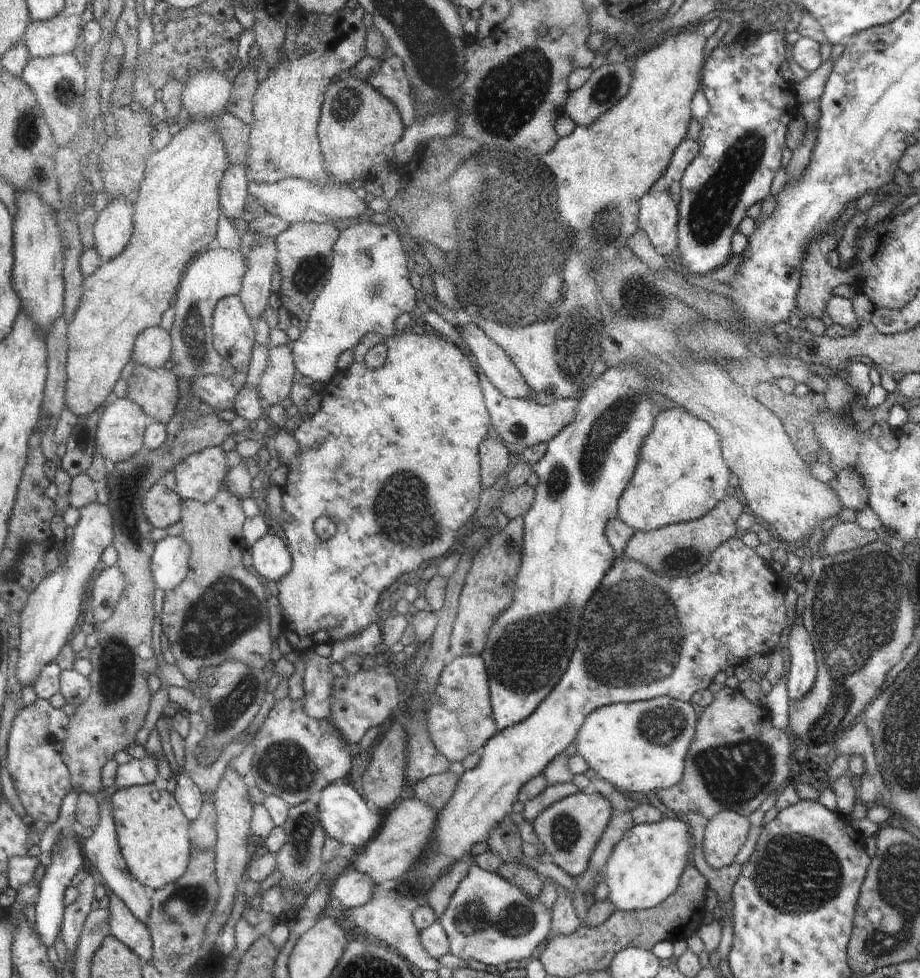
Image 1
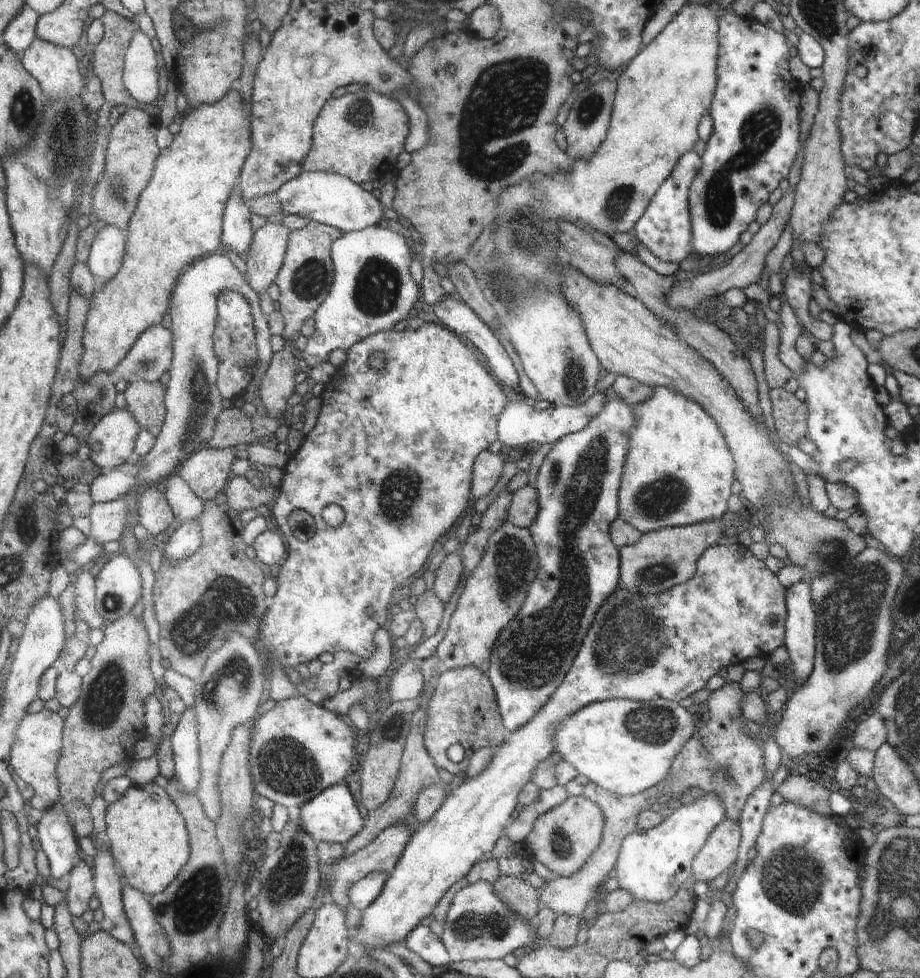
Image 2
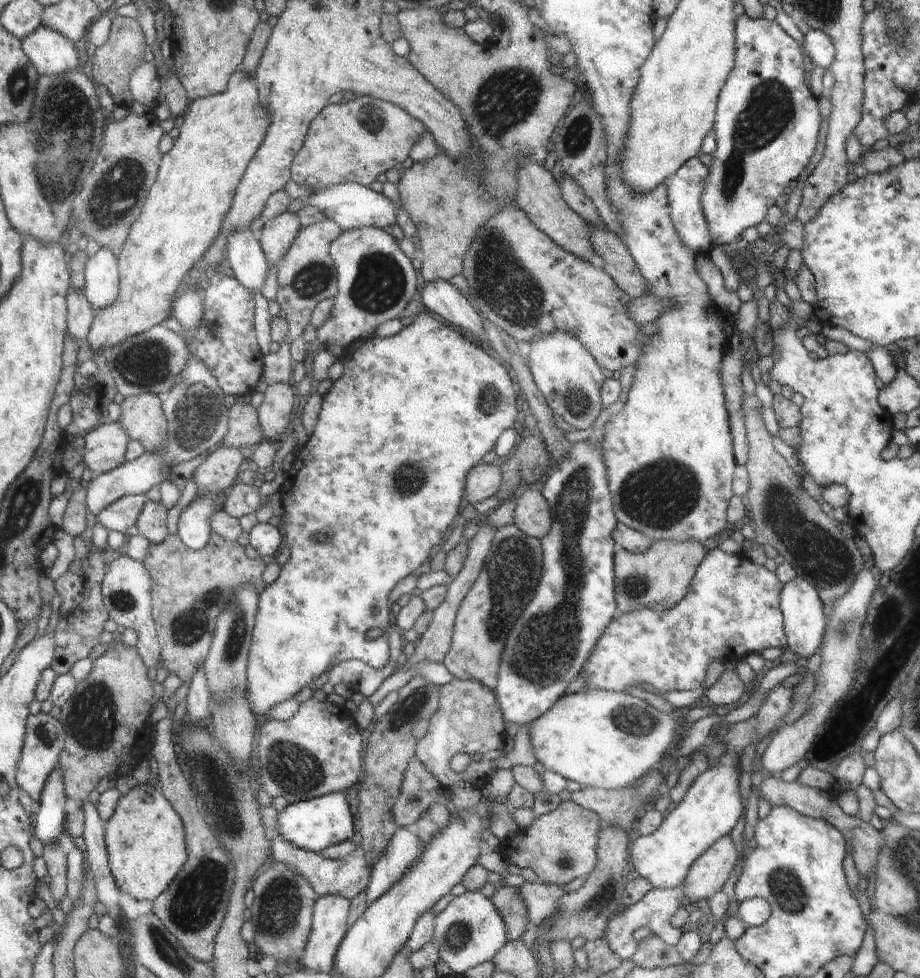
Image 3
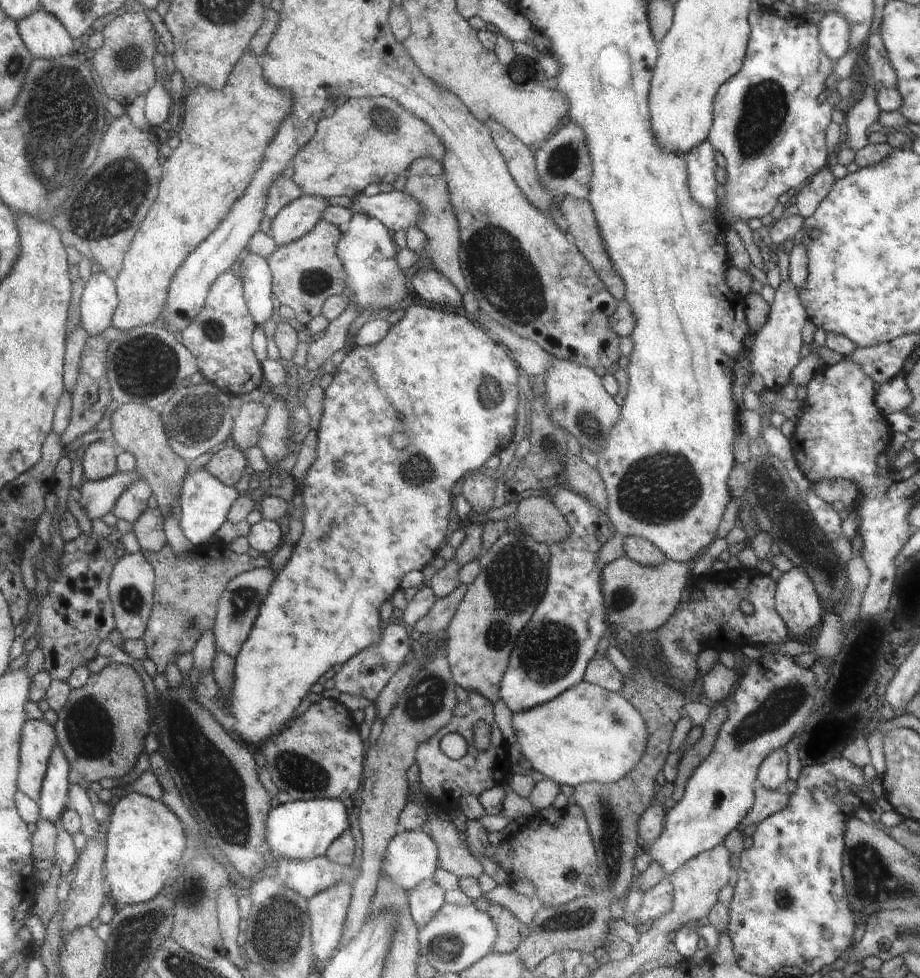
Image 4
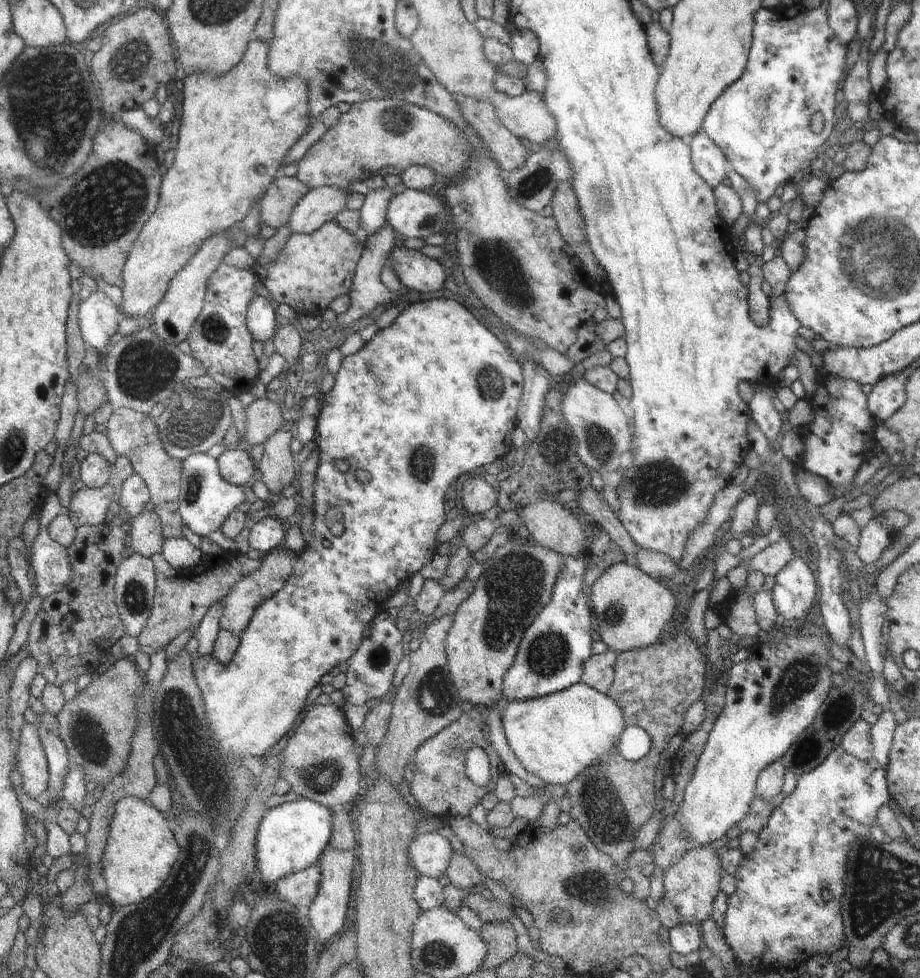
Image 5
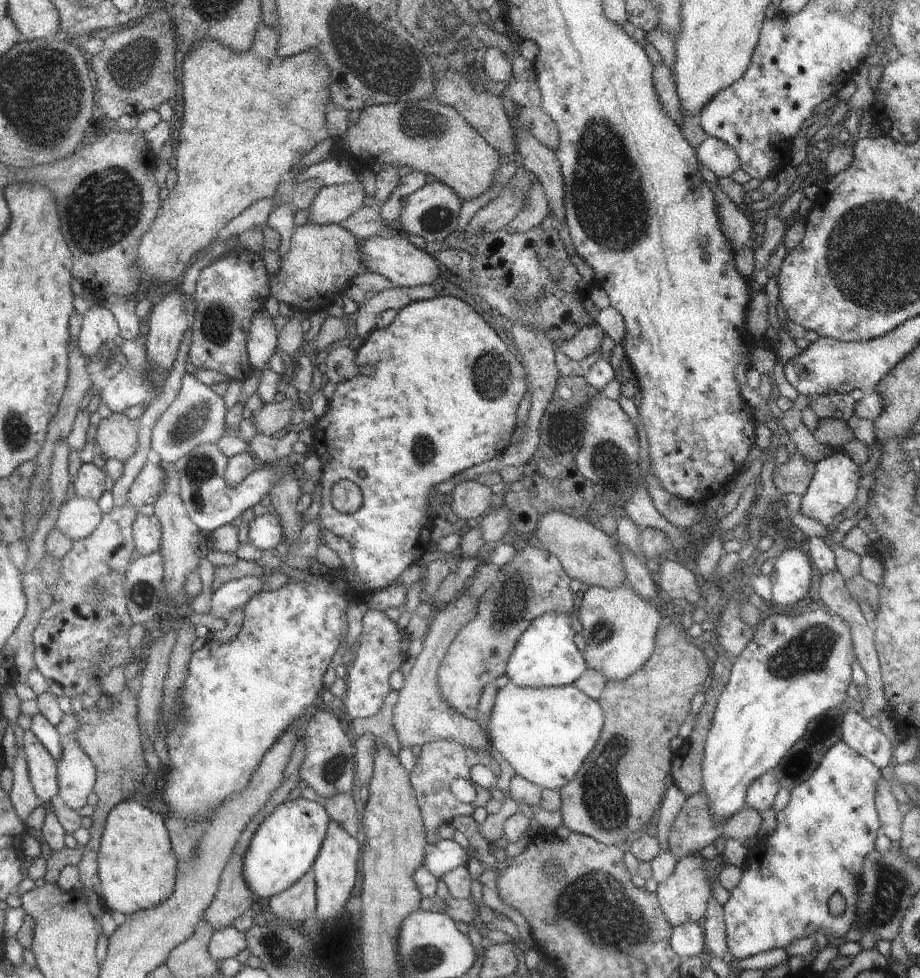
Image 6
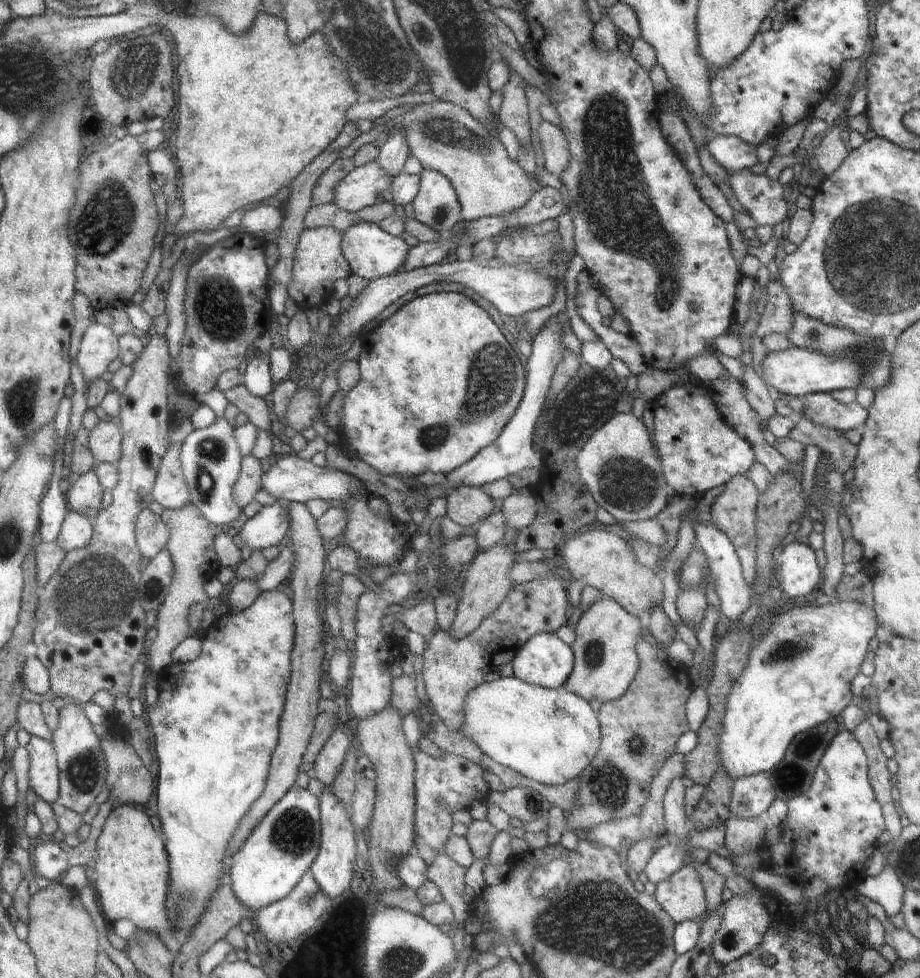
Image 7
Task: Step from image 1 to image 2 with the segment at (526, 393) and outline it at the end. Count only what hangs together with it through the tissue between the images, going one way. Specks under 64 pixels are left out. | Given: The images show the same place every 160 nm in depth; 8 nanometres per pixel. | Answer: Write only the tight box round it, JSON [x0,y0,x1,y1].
[433,294,518,389]

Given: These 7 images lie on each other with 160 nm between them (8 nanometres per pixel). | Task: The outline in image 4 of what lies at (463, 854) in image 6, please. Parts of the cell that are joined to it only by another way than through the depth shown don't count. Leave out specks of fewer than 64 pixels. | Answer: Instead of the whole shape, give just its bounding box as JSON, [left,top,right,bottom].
[382,830,439,892]

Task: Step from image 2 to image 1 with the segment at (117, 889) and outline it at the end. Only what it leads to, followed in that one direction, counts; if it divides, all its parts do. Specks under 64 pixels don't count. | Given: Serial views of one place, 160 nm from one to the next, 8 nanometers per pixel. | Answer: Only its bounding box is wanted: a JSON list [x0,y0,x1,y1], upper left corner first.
[110,893,155,962]

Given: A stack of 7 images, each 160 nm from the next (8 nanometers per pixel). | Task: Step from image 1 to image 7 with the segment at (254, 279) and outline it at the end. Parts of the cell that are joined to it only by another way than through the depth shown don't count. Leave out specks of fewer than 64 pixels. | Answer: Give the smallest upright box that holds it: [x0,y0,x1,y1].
[334,159,393,213]

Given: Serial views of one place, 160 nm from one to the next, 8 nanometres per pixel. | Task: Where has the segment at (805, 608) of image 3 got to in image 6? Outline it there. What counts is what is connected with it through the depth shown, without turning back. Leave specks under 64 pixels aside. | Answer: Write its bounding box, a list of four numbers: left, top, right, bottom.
[771,549,812,606]

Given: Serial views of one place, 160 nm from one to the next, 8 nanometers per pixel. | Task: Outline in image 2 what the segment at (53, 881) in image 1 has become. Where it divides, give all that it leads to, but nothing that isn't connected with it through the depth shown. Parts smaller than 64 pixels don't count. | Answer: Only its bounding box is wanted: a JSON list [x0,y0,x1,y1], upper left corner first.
[37,801,83,879]

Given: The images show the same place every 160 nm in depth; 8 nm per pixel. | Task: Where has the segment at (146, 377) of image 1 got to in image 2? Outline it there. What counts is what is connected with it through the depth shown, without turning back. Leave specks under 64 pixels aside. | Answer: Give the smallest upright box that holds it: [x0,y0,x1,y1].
[125,380,164,437]

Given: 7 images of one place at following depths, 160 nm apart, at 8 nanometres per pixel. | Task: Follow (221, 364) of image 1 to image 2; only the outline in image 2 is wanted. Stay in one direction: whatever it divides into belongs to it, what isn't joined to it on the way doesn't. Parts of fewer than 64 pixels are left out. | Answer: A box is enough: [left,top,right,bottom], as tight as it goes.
[91,254,273,503]

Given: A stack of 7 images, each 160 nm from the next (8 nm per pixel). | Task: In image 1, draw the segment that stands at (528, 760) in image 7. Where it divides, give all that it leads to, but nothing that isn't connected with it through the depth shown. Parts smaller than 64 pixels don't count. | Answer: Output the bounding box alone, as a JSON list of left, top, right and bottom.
[575,697,696,798]

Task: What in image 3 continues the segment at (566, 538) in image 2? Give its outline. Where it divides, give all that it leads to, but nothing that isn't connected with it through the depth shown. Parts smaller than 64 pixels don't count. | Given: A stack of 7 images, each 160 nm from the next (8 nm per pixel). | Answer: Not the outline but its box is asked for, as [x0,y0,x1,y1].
[494,439,618,726]

